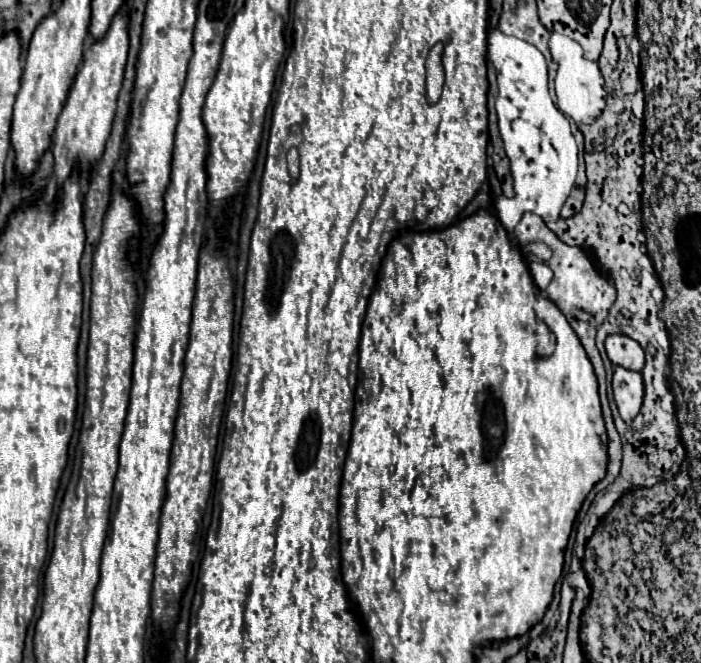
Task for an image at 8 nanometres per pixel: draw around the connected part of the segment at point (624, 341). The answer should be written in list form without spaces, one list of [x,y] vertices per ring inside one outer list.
[[[609,335],[605,339],[605,351],[613,365],[625,367],[629,371],[641,371],[645,365],[645,353],[641,345],[627,335]]]

